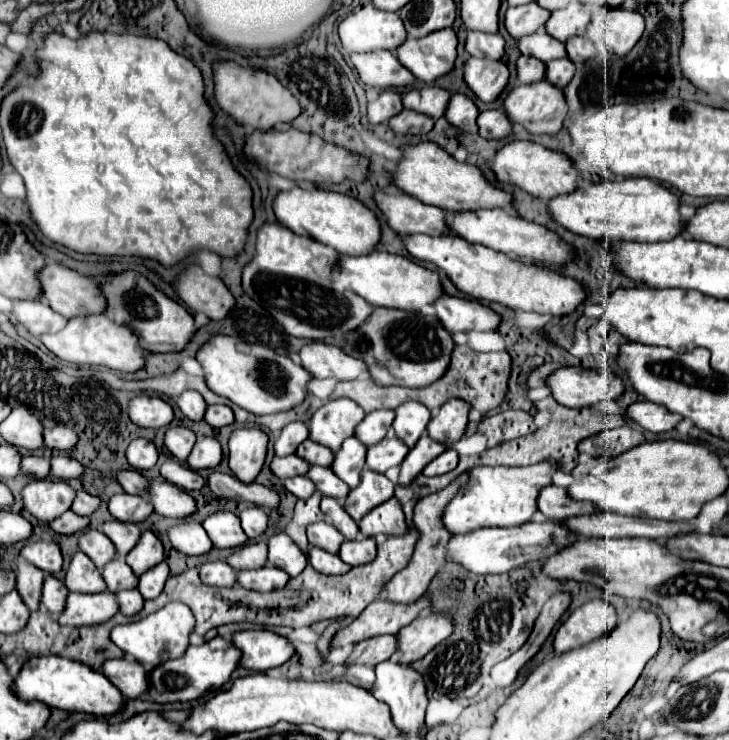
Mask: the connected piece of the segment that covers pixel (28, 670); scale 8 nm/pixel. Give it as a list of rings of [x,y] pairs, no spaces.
[[[40,656],[26,662],[18,678],[14,680],[14,690],[26,702],[38,700],[52,708],[60,708],[66,712],[84,712],[94,716],[112,716],[126,706],[122,692],[102,672],[58,656]]]

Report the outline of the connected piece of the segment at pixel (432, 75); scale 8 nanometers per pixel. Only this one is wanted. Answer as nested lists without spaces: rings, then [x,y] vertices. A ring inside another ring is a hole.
[[[452,28],[432,32],[424,38],[408,38],[398,50],[398,60],[424,84],[448,74],[456,62],[456,34]]]

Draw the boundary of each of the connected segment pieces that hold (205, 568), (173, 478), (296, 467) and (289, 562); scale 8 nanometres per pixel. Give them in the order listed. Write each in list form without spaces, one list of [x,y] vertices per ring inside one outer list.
[[[208,562],[200,566],[200,578],[208,586],[234,586],[236,574],[226,562]]]
[[[166,460],[160,468],[160,474],[166,482],[170,482],[170,484],[186,490],[186,492],[200,490],[204,486],[204,478],[196,470],[188,468],[186,464],[182,464],[178,460]]]
[[[290,454],[290,456],[274,456],[272,464],[270,464],[270,470],[280,478],[280,480],[286,480],[286,478],[292,478],[292,476],[304,476],[308,472],[308,464],[298,458],[296,454]]]
[[[280,532],[268,540],[268,564],[288,572],[294,578],[306,568],[308,560],[296,542],[292,542],[288,534]]]

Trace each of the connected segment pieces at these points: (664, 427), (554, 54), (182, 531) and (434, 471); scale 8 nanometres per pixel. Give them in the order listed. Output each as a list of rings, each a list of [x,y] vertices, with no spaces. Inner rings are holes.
[[[650,400],[634,402],[634,404],[628,408],[628,414],[630,414],[630,418],[632,418],[636,424],[640,424],[644,430],[654,432],[654,434],[668,432],[668,430],[676,428],[676,424],[682,420],[680,414],[672,414],[672,412],[668,412],[664,406],[654,404],[654,402],[650,402]]]
[[[538,30],[536,34],[532,36],[524,36],[518,40],[518,46],[520,46],[520,52],[524,56],[534,56],[542,62],[548,62],[548,60],[556,60],[556,58],[564,58],[568,56],[566,48],[564,48],[564,42],[552,38],[546,30]]]
[[[178,524],[168,530],[168,536],[172,546],[188,556],[200,556],[212,550],[212,542],[200,524]]]
[[[448,448],[448,450],[444,450],[438,458],[434,458],[434,460],[424,468],[422,474],[424,474],[424,476],[442,476],[442,474],[454,470],[456,466],[458,466],[458,452],[452,450],[452,448]]]

